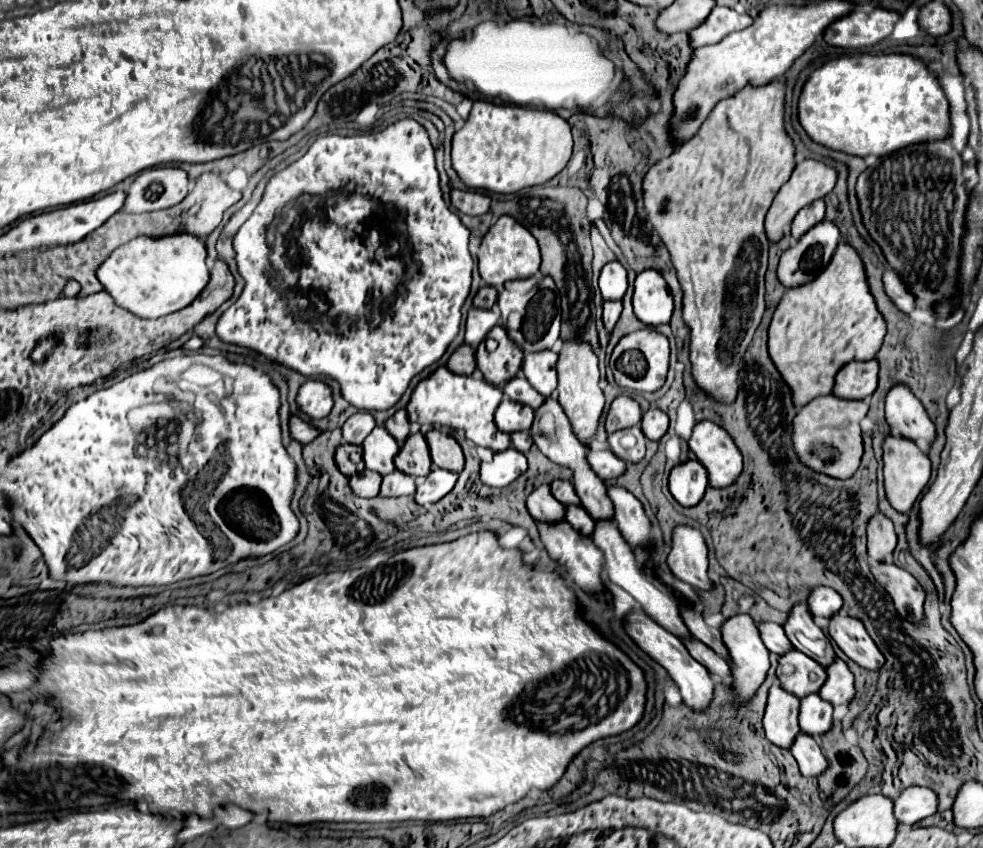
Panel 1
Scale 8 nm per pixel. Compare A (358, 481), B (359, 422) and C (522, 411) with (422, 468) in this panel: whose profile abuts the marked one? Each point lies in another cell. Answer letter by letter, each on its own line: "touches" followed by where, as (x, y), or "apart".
A: apart
B: apart
C: apart

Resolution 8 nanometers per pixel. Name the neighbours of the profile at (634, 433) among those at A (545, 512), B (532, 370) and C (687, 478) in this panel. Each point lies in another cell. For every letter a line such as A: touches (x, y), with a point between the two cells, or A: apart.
A: apart
B: apart
C: apart

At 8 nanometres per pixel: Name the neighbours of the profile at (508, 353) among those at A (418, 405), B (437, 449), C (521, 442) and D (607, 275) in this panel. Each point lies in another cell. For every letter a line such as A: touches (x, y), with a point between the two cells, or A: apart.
A: touches (490, 382)
B: apart
C: apart
D: apart

